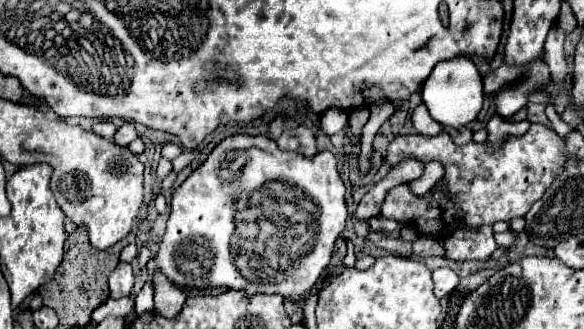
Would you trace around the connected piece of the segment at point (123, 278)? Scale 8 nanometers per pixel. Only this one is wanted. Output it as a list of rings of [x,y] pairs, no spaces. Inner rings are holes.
[[[118,263],[118,267],[110,273],[110,297],[120,299],[130,295],[134,287],[134,273],[130,263]]]

